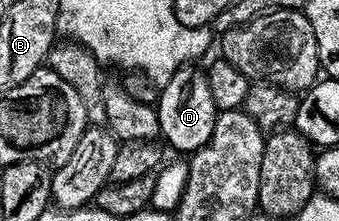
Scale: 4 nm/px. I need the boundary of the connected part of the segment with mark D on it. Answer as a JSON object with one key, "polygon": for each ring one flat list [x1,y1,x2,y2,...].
{"polygon":[[180,67,174,70,160,88,157,102,159,132,162,140,167,140,179,155,195,153,207,142,209,135,213,135,217,116,213,91,209,91,206,72,202,68,191,68,195,67]]}

